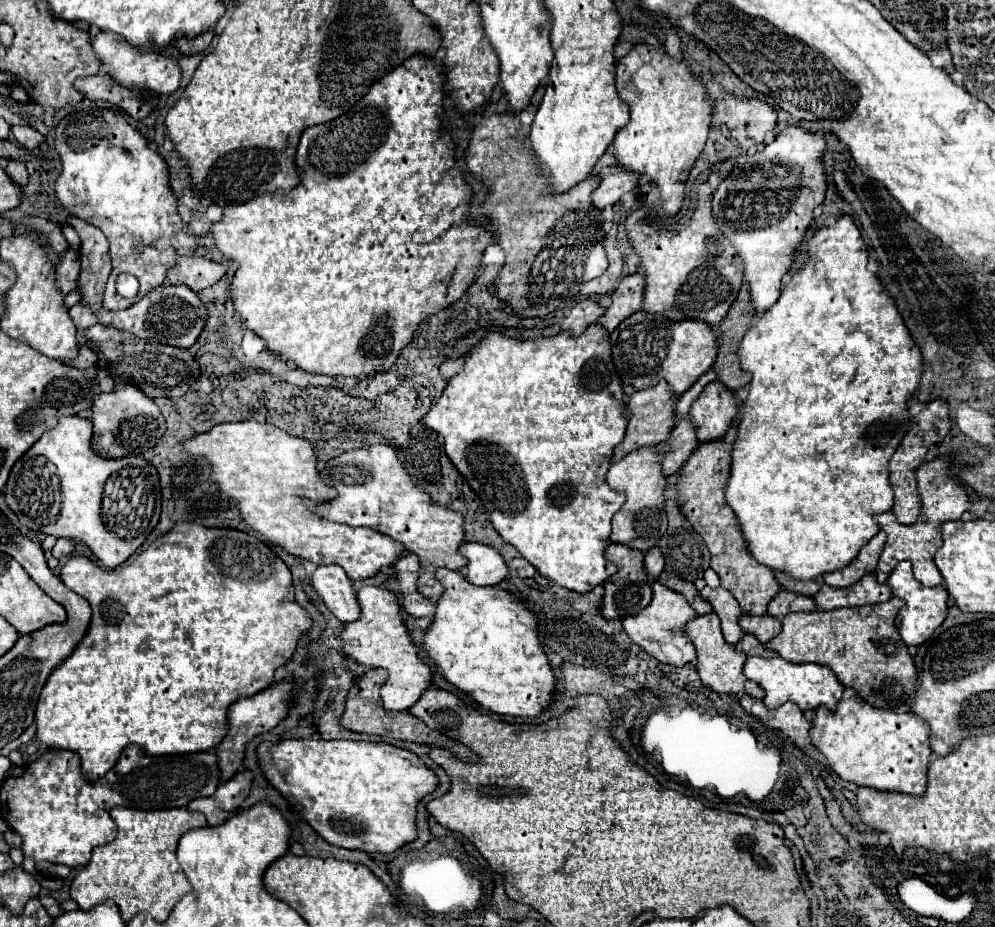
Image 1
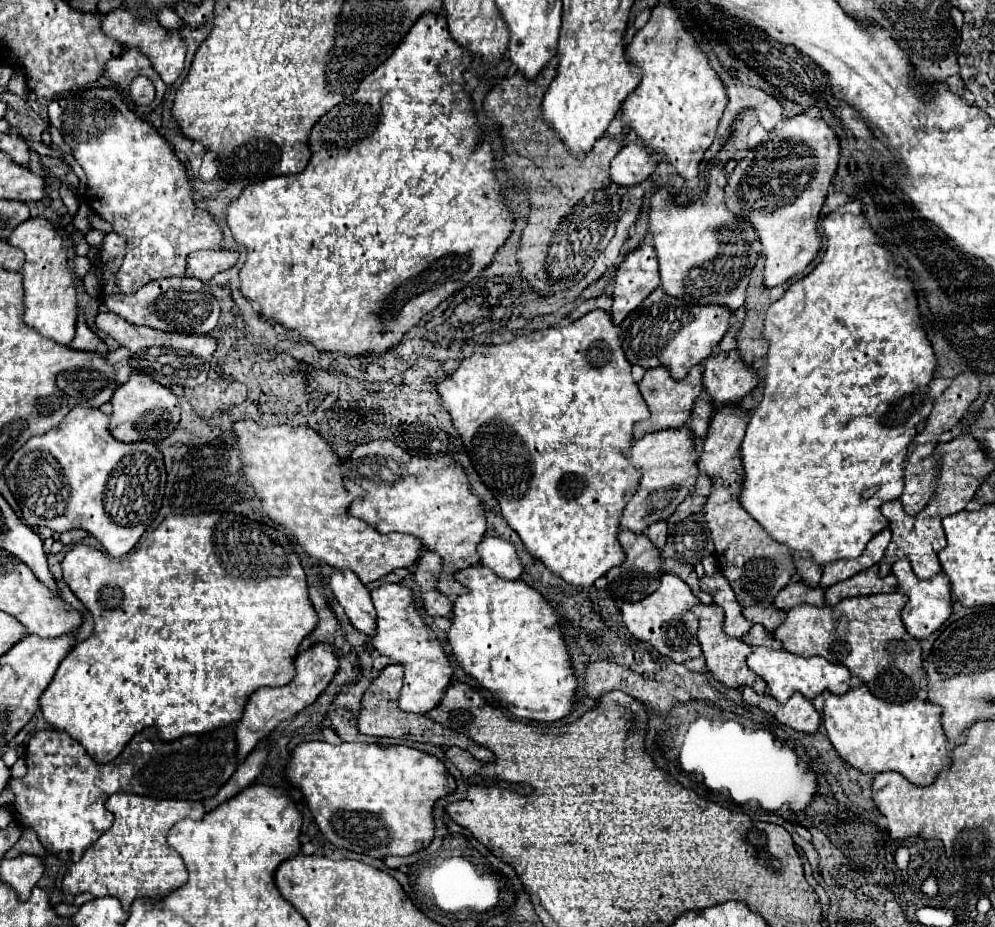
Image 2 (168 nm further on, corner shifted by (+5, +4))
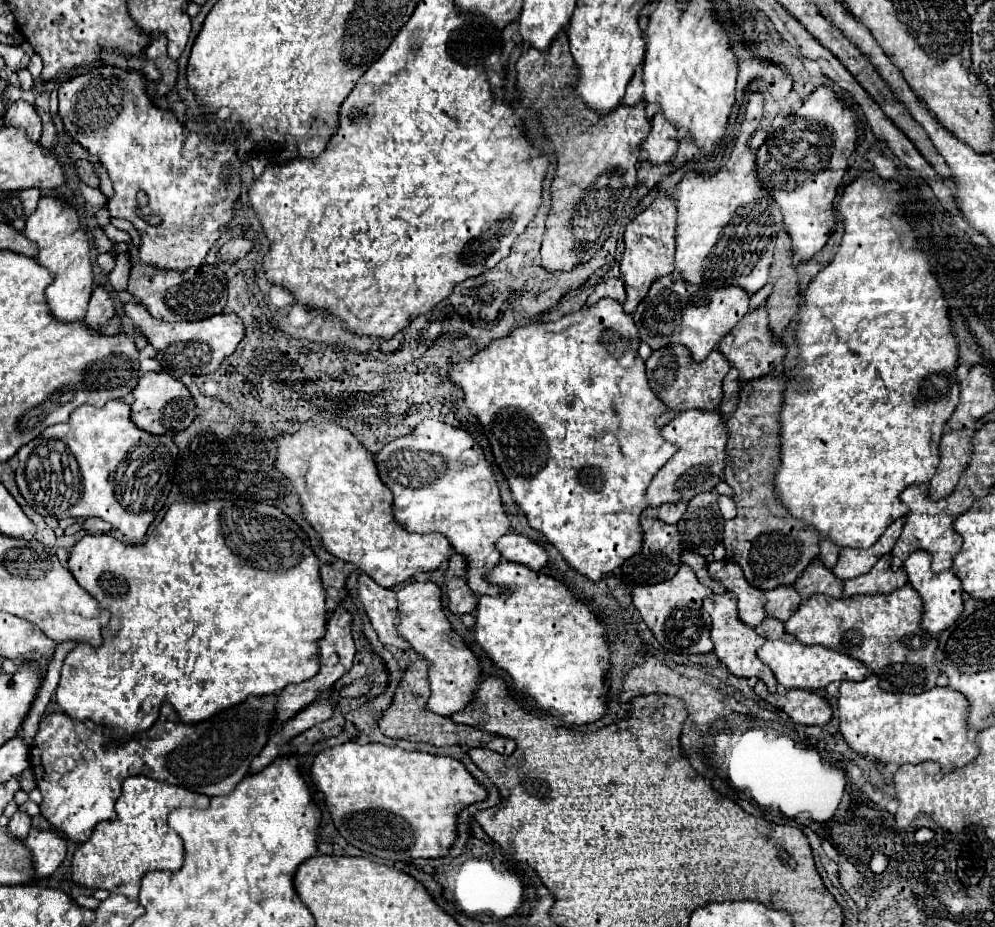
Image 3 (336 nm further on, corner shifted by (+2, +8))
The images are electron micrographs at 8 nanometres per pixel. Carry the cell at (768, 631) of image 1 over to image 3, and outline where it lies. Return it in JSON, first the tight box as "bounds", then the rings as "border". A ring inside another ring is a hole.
{"bounds":[765,585,801,621],"border":[[[781,585],[781,589],[771,589],[765,593],[765,613],[779,621],[787,621],[801,605],[799,593],[791,585]]]}

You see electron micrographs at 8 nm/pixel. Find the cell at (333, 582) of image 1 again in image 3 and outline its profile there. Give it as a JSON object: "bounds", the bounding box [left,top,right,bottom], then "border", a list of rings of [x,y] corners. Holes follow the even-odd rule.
{"bounds":[357,573,409,649],"border":[[[361,573],[357,579],[357,595],[363,603],[363,609],[379,635],[383,645],[393,645],[399,649],[409,649],[401,637],[397,637],[395,623],[397,623],[397,597],[395,591],[377,585],[369,575]]]}

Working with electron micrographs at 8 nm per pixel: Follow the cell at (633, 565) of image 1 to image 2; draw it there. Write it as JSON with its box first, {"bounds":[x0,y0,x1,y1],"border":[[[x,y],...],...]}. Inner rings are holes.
{"bounds":[606,531,662,607],"border":[[[620,531],[620,543],[622,549],[626,553],[626,561],[620,567],[614,567],[606,573],[608,577],[608,591],[614,597],[616,605],[622,607],[624,603],[632,603],[632,601],[640,601],[644,597],[648,597],[650,593],[654,593],[660,585],[662,579],[662,557],[660,557],[660,549],[654,547],[652,541],[648,541],[644,537],[644,533],[630,533],[630,531]]]}

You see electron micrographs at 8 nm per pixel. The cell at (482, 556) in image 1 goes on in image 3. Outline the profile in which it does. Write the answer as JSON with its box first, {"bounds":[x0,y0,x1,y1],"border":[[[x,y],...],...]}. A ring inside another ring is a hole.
{"bounds":[497,533,547,571],"border":[[[507,533],[497,543],[497,551],[505,561],[525,565],[533,571],[539,571],[547,563],[547,553],[541,545],[533,543],[531,539],[519,533]]]}

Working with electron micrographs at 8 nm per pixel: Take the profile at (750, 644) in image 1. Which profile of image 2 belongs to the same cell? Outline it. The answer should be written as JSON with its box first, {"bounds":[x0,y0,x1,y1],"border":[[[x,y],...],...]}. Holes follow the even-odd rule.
{"bounds":[742,625,782,649],"border":[[[752,625],[752,629],[742,637],[742,641],[748,643],[750,647],[760,647],[760,645],[764,645],[764,647],[774,647],[774,649],[778,649],[778,645],[782,645],[782,643],[778,643],[778,641],[774,639],[774,635],[772,635],[770,631],[766,631],[762,625]]]}

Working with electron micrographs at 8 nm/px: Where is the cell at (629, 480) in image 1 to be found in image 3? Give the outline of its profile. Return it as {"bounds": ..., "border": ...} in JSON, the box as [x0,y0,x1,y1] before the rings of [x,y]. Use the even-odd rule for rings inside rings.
{"bounds":[645,409,727,509],"border":[[[691,409],[689,413],[679,413],[673,421],[661,427],[661,437],[669,443],[675,443],[677,453],[651,479],[645,495],[649,509],[661,507],[663,503],[689,501],[699,493],[715,489],[717,481],[723,477],[723,467],[725,467],[727,431],[723,423],[725,421],[717,411],[697,413],[697,409]]]}

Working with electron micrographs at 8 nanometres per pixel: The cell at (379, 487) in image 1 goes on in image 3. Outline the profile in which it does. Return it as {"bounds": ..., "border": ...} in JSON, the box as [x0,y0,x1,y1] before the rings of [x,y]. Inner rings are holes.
{"bounds":[375,419,509,595],"border":[[[425,419],[421,421],[413,433],[393,439],[387,443],[379,453],[375,453],[375,465],[377,473],[383,479],[383,483],[391,489],[393,493],[393,517],[395,521],[415,533],[441,533],[449,539],[451,547],[465,557],[467,563],[467,585],[473,593],[477,595],[497,595],[499,589],[489,585],[483,575],[501,561],[495,541],[509,531],[509,519],[505,515],[497,481],[493,475],[493,469],[483,457],[481,447],[473,441],[473,437],[457,427],[451,427],[441,421]]]}

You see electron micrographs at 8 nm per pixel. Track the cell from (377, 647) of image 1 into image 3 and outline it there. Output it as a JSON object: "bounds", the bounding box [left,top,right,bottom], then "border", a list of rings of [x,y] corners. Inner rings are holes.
{"bounds":[397,581,479,717],"border":[[[411,581],[405,587],[397,591],[397,633],[403,637],[411,649],[429,661],[427,681],[431,689],[431,697],[427,701],[427,711],[449,717],[451,713],[461,711],[473,695],[473,689],[479,683],[479,661],[477,657],[467,649],[467,645],[461,641],[461,637],[451,629],[443,605],[441,605],[441,589],[427,581]]]}

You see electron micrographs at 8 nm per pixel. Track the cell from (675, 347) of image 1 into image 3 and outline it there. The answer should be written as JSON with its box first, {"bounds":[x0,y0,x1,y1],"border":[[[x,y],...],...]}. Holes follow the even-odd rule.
{"bounds":[633,273,749,361],"border":[[[671,273],[667,277],[657,279],[645,299],[639,303],[637,311],[633,313],[637,331],[639,331],[639,341],[647,343],[653,351],[667,347],[667,345],[683,345],[689,349],[693,361],[703,361],[717,345],[719,341],[743,319],[743,315],[749,311],[749,295],[743,289],[693,289],[681,281],[679,273]]]}

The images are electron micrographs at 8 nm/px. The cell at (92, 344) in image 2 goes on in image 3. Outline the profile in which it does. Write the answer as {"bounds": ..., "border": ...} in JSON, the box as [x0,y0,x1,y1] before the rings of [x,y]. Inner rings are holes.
{"bounds":[83,287,119,335],"border":[[[97,287],[89,301],[89,311],[83,319],[83,325],[101,333],[101,335],[117,335],[119,333],[119,317],[115,313],[115,303],[107,289]]]}

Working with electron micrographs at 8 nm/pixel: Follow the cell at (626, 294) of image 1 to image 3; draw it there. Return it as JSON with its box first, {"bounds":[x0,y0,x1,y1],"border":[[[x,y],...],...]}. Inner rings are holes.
{"bounds":[621,195,677,313],"border":[[[659,195],[643,213],[639,213],[625,229],[625,253],[621,259],[621,279],[625,281],[627,299],[623,303],[625,313],[633,313],[639,301],[647,295],[651,283],[657,277],[673,273],[673,245],[675,245],[677,211],[671,197]]]}

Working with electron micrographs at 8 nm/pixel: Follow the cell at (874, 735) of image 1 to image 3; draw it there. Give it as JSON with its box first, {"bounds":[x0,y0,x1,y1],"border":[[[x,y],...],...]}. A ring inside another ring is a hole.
{"bounds":[839,675,977,773],"border":[[[869,675],[865,681],[843,681],[839,687],[839,729],[845,739],[845,743],[861,753],[867,755],[879,763],[925,763],[933,761],[941,765],[943,773],[949,773],[953,769],[959,769],[973,761],[977,757],[977,747],[973,743],[973,737],[965,725],[965,713],[967,713],[967,701],[961,697],[961,693],[947,689],[947,687],[933,687],[929,691],[923,691],[921,695],[903,695],[903,693],[885,693],[877,685],[877,675]]]}

